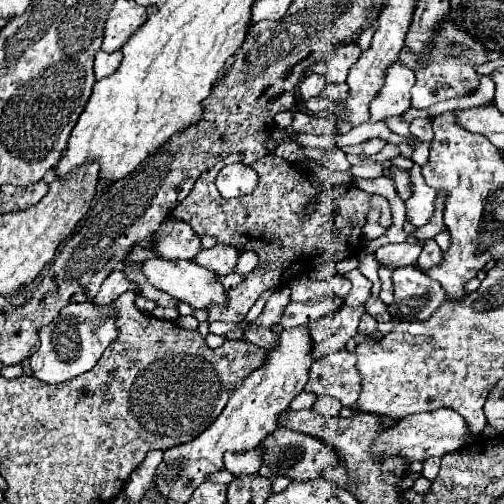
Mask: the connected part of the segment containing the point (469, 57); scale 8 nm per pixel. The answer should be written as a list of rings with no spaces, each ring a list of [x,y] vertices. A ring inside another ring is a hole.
[[[449,18],[443,20],[441,30],[435,34],[435,44],[433,44],[433,62],[429,62],[429,66],[417,70],[415,54],[409,54],[409,50],[401,50],[401,60],[407,66],[413,66],[415,74],[417,74],[417,82],[413,86],[411,92],[411,100],[413,100],[413,108],[427,108],[435,102],[441,100],[449,100],[449,98],[459,98],[463,94],[469,94],[469,82],[477,82],[479,84],[479,76],[473,68],[473,64],[483,64],[487,62],[487,52],[483,50],[483,46],[479,42],[475,42],[473,36],[469,36],[467,32],[455,30],[449,24]],[[465,78],[469,78],[469,82],[465,82]]]

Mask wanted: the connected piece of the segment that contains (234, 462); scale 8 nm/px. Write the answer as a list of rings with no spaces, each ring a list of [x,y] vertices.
[[[257,448],[249,450],[249,454],[225,454],[225,468],[229,468],[233,476],[255,474],[261,468],[261,454],[257,454]]]

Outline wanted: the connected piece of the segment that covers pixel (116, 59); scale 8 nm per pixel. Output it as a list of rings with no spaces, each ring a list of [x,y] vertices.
[[[99,50],[99,52],[95,54],[95,78],[97,78],[97,80],[101,80],[101,78],[105,78],[105,76],[113,74],[113,72],[119,68],[121,58],[123,58],[121,50],[111,52],[111,54],[107,54],[107,52]]]

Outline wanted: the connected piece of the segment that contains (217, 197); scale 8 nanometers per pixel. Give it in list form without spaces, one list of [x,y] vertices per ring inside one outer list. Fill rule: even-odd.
[[[231,154],[225,160],[217,162],[213,168],[205,170],[197,178],[189,196],[171,212],[171,216],[175,216],[177,220],[191,224],[191,228],[197,230],[199,236],[209,234],[217,240],[217,244],[229,244],[239,252],[251,250],[259,256],[257,268],[251,270],[239,286],[227,292],[225,304],[207,306],[207,322],[243,322],[249,308],[265,290],[285,286],[289,278],[297,278],[301,276],[301,272],[309,272],[319,264],[339,262],[345,256],[357,254],[351,252],[351,248],[361,244],[361,230],[371,208],[379,208],[381,226],[391,226],[391,208],[383,196],[367,194],[355,184],[335,184],[319,188],[315,182],[309,180],[309,174],[303,168],[293,166],[291,162],[275,154],[267,154],[267,158],[251,164],[251,168],[259,174],[259,184],[251,194],[225,200],[215,186],[215,178],[223,166],[239,163],[242,159],[241,154]],[[312,198],[318,200],[318,203],[312,212],[307,212],[306,205]]]

